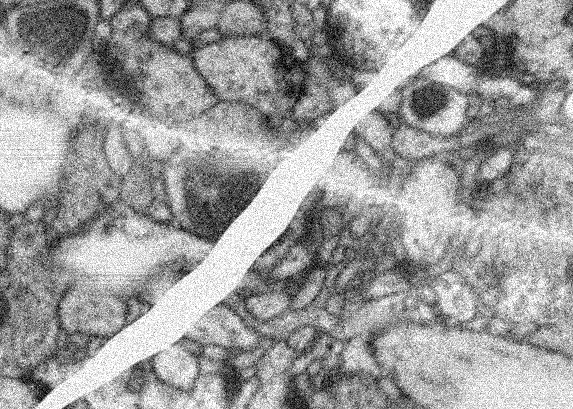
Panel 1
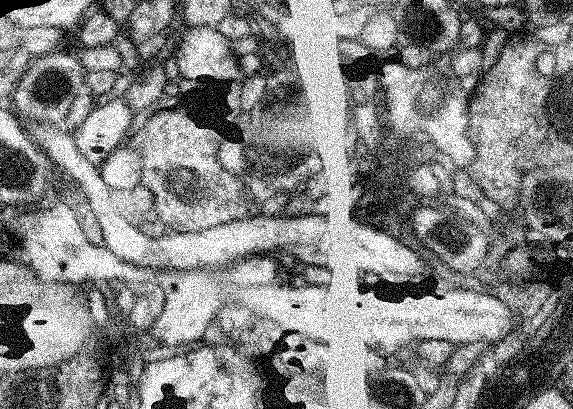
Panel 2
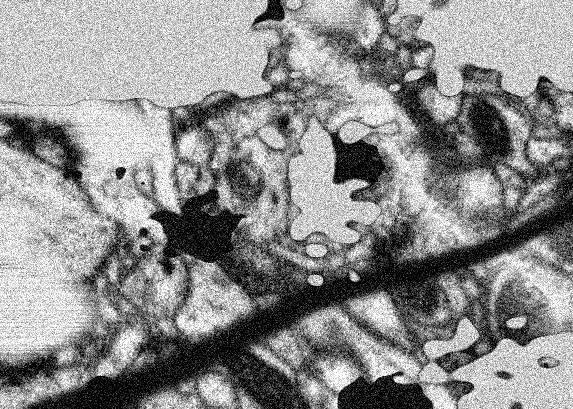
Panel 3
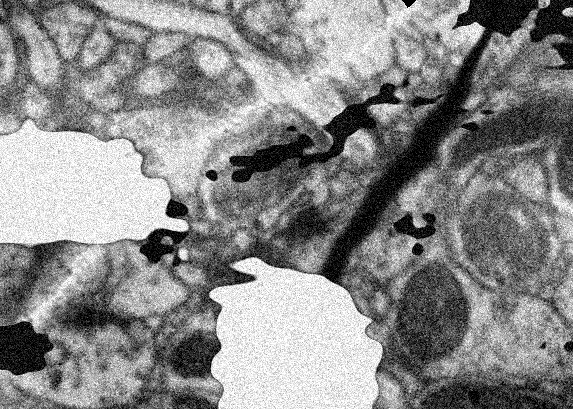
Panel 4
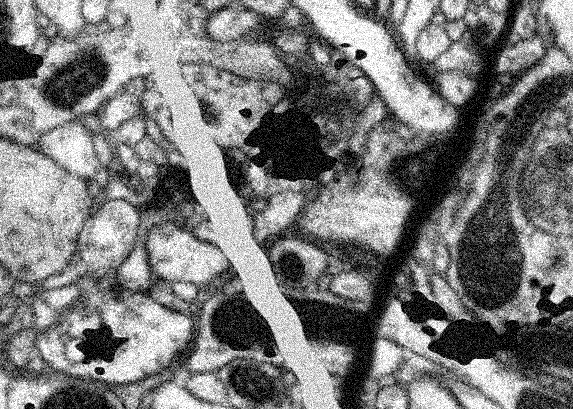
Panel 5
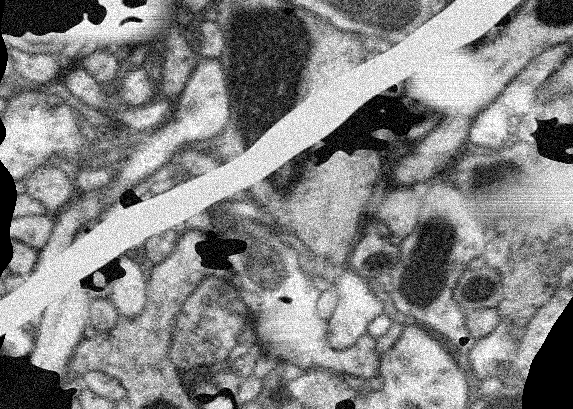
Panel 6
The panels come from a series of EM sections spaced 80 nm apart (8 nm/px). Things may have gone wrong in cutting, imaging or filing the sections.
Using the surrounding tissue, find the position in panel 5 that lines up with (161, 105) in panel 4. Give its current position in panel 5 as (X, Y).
(220, 57)

